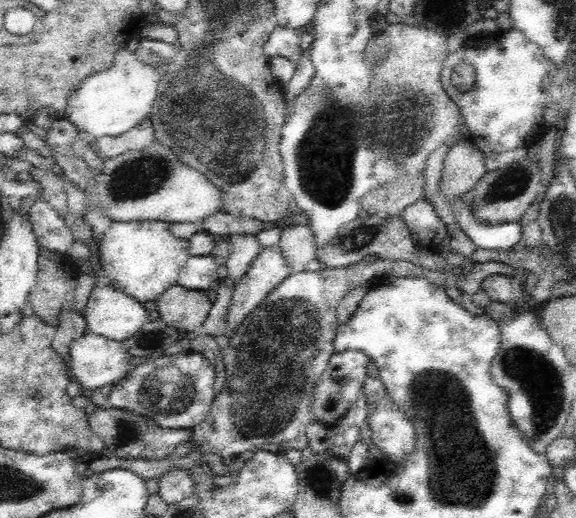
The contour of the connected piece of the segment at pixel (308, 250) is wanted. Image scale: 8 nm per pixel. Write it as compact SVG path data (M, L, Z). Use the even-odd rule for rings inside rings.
M288 226L281 230L279 247L282 255L286 257L286 263L292 268L303 267L310 260L317 259L317 242L312 229L309 226Z

